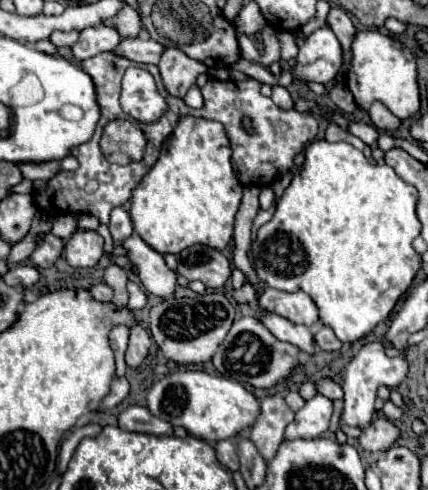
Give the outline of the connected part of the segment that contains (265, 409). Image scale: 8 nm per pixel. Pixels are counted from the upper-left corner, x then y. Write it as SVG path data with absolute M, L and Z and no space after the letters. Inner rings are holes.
M269 395L261 401L261 411L251 427L251 441L259 453L269 461L277 453L285 427L293 421L293 411L281 395Z

